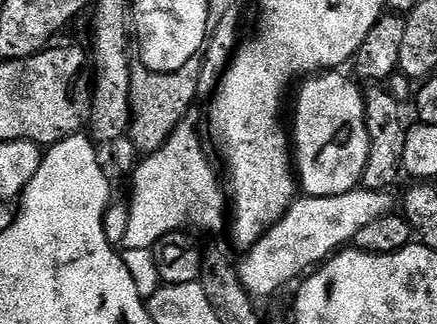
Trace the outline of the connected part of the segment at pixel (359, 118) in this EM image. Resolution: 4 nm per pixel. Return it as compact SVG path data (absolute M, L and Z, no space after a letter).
M323 71L318 75L308 76L298 86L300 89L299 98L295 101L295 129L293 125L293 165L297 170L298 184L308 197L341 195L356 188L363 180L365 163L369 159L369 131L365 127L363 106L365 93L362 88L358 89L360 86L350 76L342 77L341 74L339 71Z

